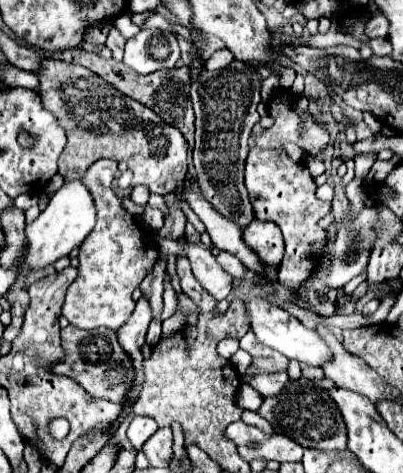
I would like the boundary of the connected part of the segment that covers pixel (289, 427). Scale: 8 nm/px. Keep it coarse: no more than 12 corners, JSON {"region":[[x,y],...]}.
{"region":[[288,381],[258,413],[302,447],[346,449],[328,391]]}

